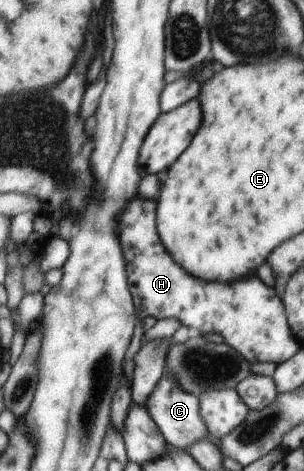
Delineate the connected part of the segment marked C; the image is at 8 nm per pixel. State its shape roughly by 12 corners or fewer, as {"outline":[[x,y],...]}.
{"outline":[[166,374],[146,401],[168,444],[207,436],[200,399]]}

